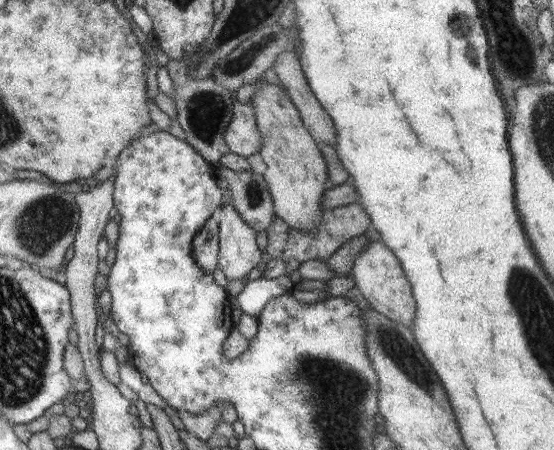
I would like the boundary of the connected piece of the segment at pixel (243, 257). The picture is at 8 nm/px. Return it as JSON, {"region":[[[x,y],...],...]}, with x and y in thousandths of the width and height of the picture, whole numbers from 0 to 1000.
{"region":[[[419,458],[395,467],[394,593],[406,620],[444,620],[471,580],[471,556],[460,538],[462,513],[433,484]]]}

